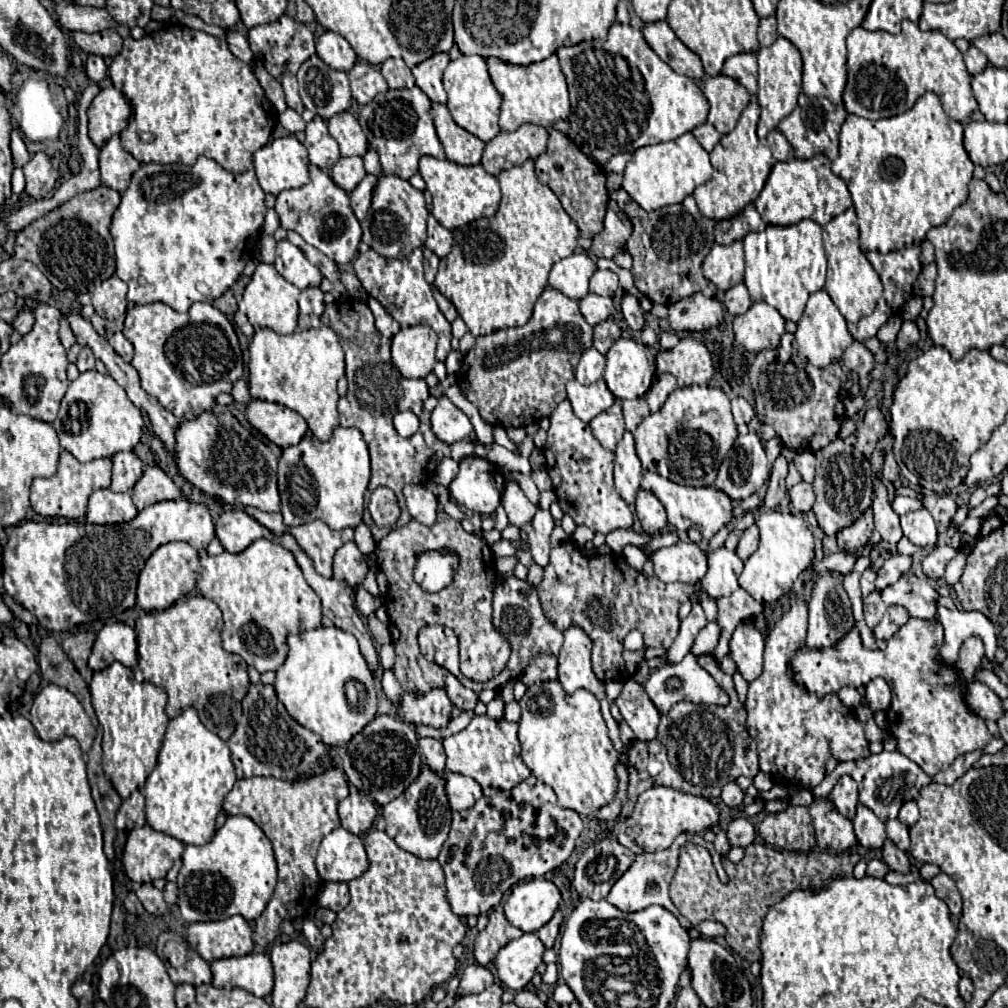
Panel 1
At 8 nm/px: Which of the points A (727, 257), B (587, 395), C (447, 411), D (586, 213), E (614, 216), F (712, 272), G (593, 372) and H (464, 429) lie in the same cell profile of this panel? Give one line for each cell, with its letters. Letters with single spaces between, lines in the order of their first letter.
A F
B
C H
D
E
G

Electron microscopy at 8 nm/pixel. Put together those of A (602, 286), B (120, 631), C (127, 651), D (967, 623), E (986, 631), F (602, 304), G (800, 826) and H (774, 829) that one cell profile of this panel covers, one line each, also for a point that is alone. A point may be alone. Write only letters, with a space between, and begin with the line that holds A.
A
B C
D E
F
G H

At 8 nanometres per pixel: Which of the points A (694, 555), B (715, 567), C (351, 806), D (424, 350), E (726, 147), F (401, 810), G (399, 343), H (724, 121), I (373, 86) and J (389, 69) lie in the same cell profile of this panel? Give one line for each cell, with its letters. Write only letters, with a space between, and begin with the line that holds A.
A
B
C
D G
E
F
H
I
J

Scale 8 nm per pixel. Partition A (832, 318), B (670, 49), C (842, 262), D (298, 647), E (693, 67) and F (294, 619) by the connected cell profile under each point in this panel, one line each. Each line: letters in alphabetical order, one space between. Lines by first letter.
A
B E
C
D
F

